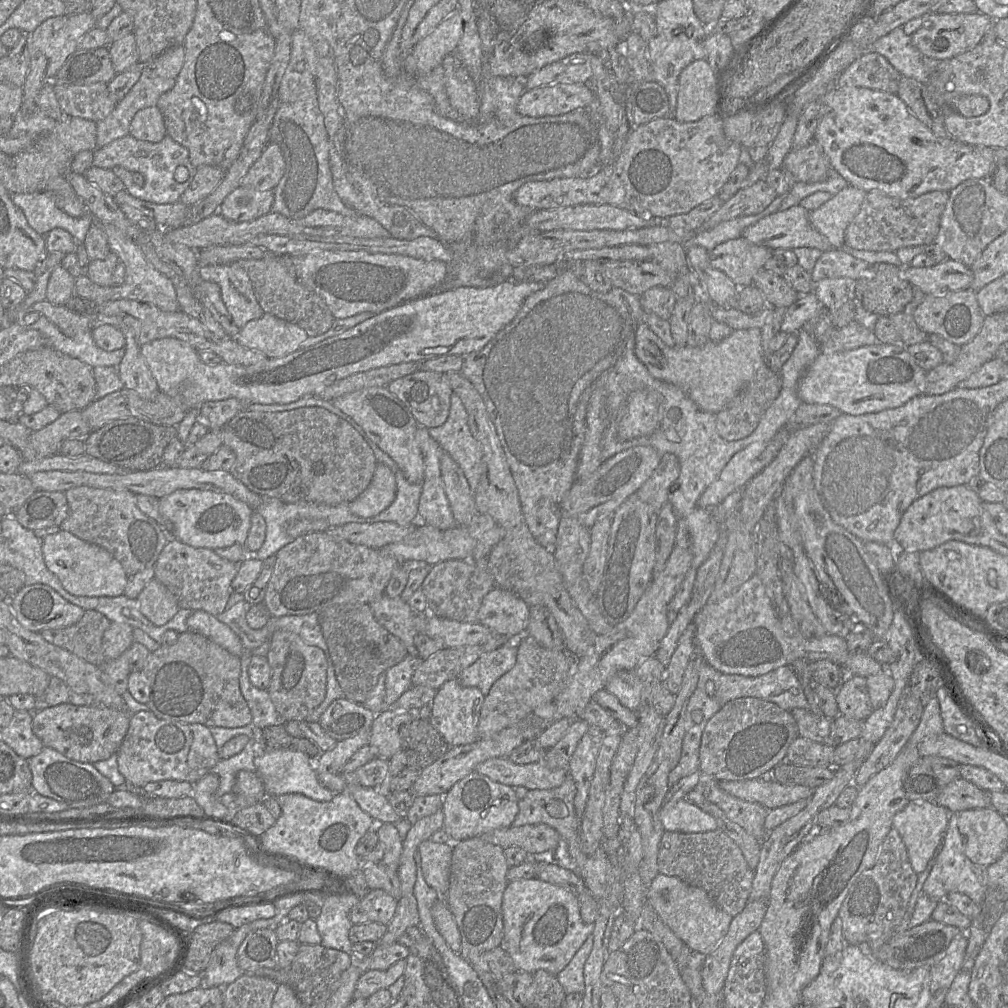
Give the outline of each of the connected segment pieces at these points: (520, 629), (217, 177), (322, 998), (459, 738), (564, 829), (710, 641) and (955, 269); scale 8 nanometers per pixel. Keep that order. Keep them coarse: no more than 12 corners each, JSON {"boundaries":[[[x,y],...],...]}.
{"boundaries":[[[494,587],[477,622],[510,639],[525,633],[529,606]],[[197,167],[179,201],[199,203],[220,184],[226,170]],[[300,944],[278,983],[305,1007],[327,1002],[349,953]],[[457,679],[436,690],[428,721],[450,747],[480,738],[484,695]],[[570,775],[558,787],[528,790],[510,827],[546,824],[562,843],[580,820]],[[757,574],[692,623],[725,674],[828,659],[846,675],[885,667],[843,636],[805,637]],[[950,258],[930,267],[901,268],[926,295],[966,290],[970,267]]]}

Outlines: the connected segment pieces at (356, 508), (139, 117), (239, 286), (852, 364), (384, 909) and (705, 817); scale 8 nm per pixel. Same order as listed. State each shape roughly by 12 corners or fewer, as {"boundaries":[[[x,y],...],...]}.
{"boundaries":[[[378,463],[369,486],[349,503],[371,518],[396,496],[395,473]],[[156,106],[139,110],[129,134],[160,142],[167,134]],[[237,262],[200,265],[238,328],[265,314]],[[903,343],[820,352],[802,402],[850,415],[923,395]],[[368,890],[351,909],[352,924],[389,924],[398,900]],[[685,798],[664,802],[665,831],[718,829],[712,815]]]}

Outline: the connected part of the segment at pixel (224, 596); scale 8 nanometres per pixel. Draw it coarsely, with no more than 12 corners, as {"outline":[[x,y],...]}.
{"outline":[[169,538],[155,579],[180,608],[226,610],[238,564]]}

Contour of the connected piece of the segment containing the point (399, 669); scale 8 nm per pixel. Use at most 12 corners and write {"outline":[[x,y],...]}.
{"outline":[[407,655],[386,671],[385,707],[412,684],[421,659]]}

